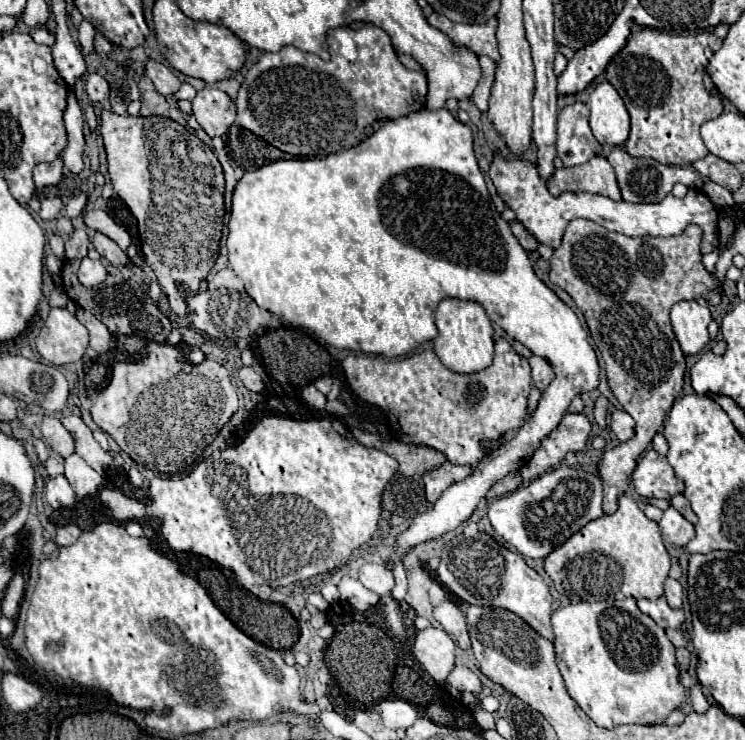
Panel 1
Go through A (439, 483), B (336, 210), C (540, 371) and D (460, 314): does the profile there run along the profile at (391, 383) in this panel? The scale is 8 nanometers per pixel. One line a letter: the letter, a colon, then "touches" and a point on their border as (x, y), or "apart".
A: touches (458, 464)
B: touches (385, 356)
C: touches (531, 372)
D: touches (459, 371)

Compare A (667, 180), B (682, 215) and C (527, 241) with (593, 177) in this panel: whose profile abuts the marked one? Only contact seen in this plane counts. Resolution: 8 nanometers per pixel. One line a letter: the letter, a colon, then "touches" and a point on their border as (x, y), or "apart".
A: touches (614, 173)
B: touches (580, 191)
C: apart

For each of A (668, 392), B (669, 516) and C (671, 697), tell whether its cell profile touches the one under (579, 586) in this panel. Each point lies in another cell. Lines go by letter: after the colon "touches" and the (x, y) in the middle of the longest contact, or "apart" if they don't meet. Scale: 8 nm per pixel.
A: touches (617, 505)
B: touches (661, 532)
C: touches (602, 600)

